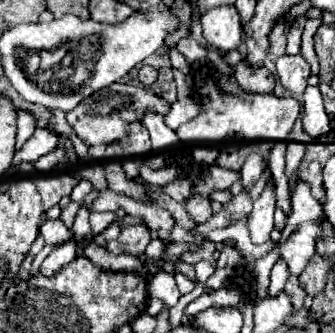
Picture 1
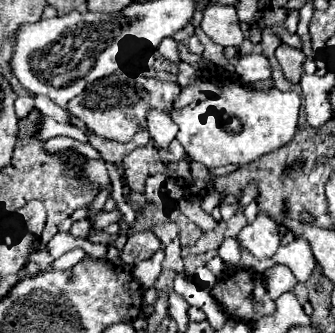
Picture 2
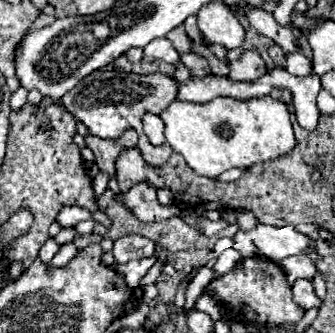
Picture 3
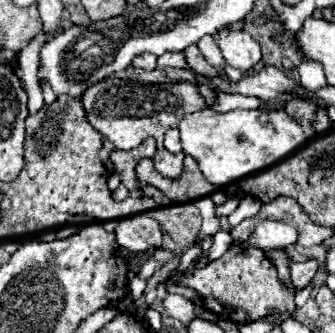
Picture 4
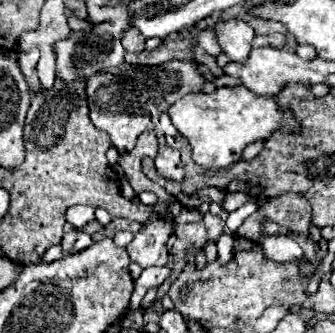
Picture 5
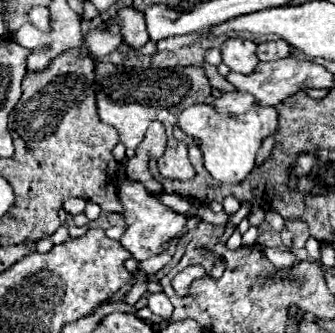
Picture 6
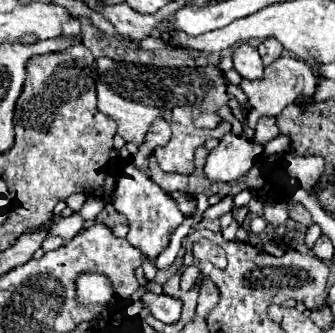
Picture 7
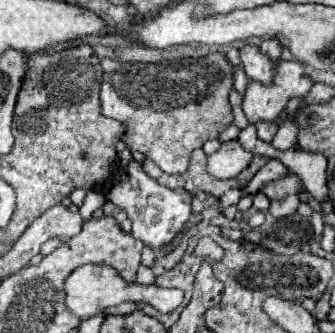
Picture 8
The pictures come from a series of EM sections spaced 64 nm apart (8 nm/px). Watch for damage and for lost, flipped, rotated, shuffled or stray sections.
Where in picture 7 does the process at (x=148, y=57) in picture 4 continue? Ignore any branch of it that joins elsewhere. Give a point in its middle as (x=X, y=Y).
(x=127, y=23)

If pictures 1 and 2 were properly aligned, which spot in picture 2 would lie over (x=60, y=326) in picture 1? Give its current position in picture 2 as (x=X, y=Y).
(x=61, y=332)

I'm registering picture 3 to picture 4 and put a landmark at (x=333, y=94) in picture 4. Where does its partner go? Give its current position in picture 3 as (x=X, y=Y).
(x=318, y=80)

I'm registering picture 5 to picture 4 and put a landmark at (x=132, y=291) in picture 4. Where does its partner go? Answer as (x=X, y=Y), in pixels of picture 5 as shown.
(x=140, y=312)

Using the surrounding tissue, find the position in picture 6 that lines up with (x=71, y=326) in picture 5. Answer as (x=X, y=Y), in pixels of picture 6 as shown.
(x=65, y=311)

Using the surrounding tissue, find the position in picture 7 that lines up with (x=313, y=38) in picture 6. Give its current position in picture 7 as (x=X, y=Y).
(x=303, y=35)

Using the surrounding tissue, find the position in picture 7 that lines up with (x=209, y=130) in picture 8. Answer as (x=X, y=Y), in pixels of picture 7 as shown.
(x=214, y=130)

